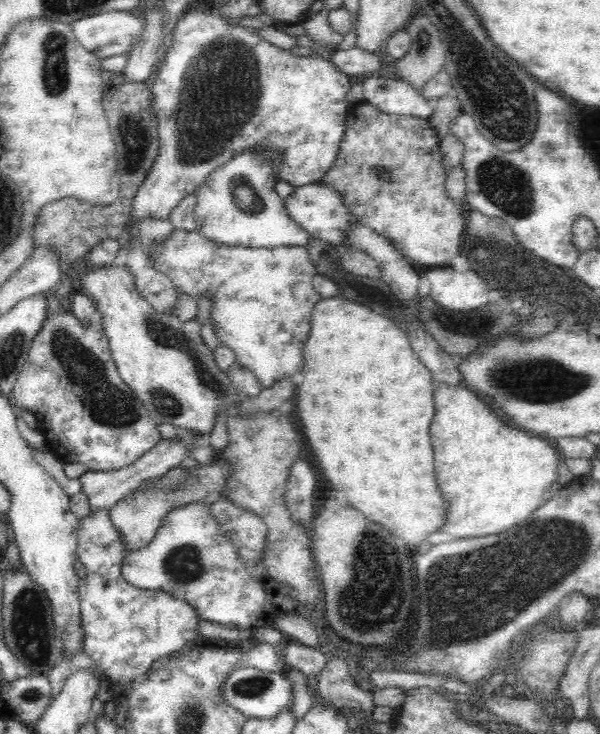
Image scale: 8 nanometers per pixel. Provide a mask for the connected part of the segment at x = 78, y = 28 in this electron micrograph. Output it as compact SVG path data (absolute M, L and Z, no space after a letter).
M108 10L84 16L71 25L82 47L104 60L131 51L142 33L144 18L140 12Z

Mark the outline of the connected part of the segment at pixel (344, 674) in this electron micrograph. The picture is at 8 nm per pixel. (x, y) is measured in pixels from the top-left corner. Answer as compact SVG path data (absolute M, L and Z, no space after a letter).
M344 658L327 660L325 667L318 673L317 698L334 705L338 710L362 708L372 712L375 707L372 692L363 692L354 684L348 662Z

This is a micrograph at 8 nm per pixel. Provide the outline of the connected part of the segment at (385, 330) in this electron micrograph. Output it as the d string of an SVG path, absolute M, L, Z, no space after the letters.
M336 297L320 300L312 312L312 330L310 330L310 338L305 346L305 365L301 372L303 378L298 381L296 410L301 424L304 425L304 434L312 448L312 454L319 461L326 480L332 484L332 489L342 492L348 499L348 506L362 512L368 522L380 525L392 536L400 539L404 544L408 544L408 548L418 548L422 544L430 544L432 534L442 532L451 511L449 498L438 485L434 466L434 447L432 434L430 434L430 424L436 414L432 375L430 369L422 364L418 354L410 348L406 334L398 326L401 325L394 324L383 314L374 312L370 307L350 299Z

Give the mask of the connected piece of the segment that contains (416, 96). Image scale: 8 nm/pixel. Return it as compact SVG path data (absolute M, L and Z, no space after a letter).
M371 76L363 82L364 100L382 112L412 115L428 119L432 116L434 100L426 99L406 80L396 77Z

